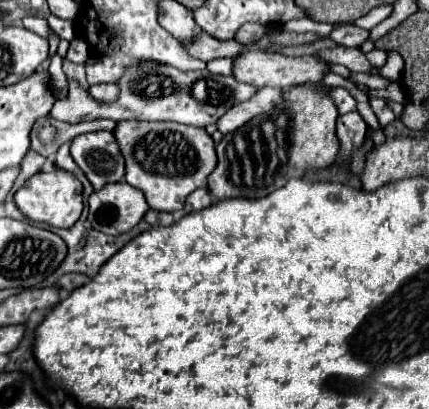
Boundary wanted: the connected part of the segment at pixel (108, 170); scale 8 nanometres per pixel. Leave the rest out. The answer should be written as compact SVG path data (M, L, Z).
M111 131L77 135L71 141L71 157L95 189L101 189L105 183L123 181L125 165Z

